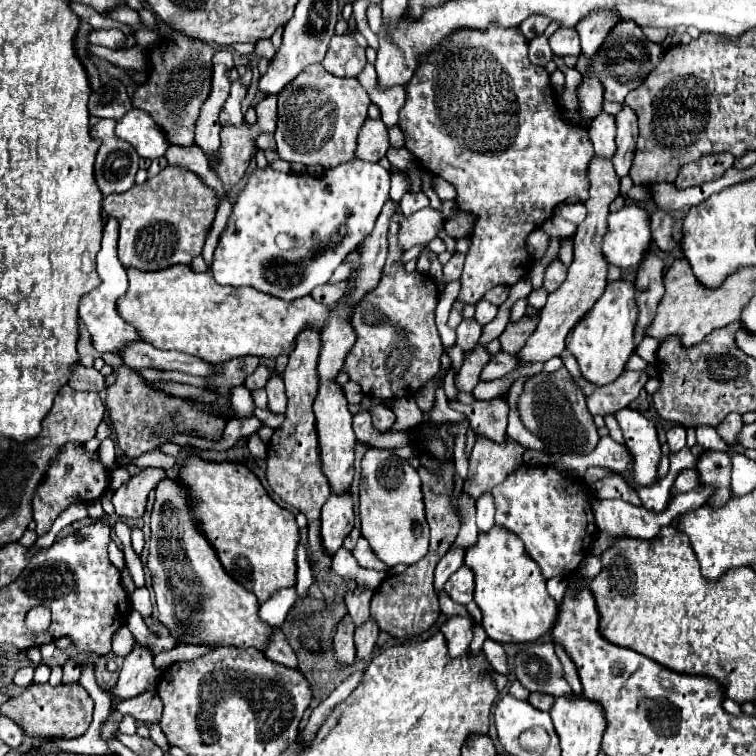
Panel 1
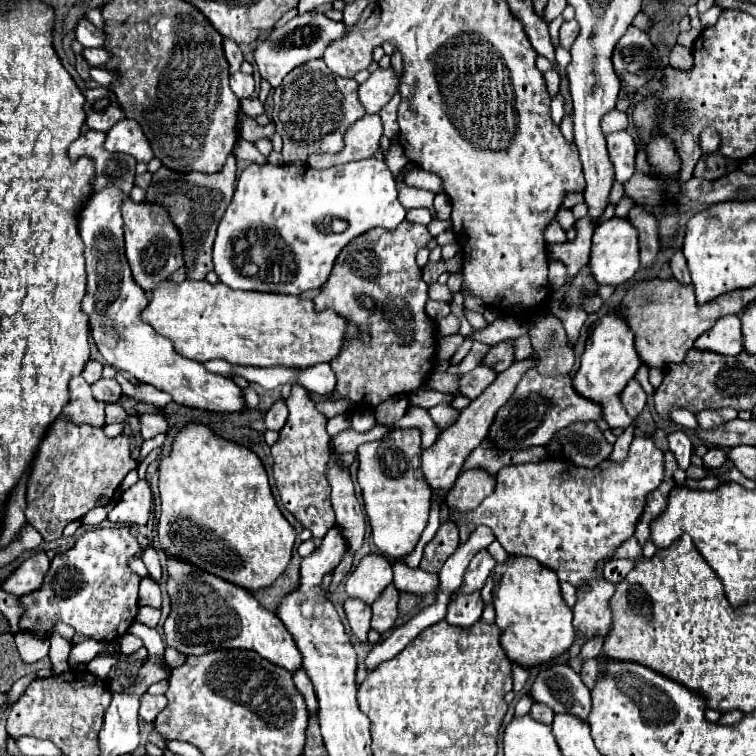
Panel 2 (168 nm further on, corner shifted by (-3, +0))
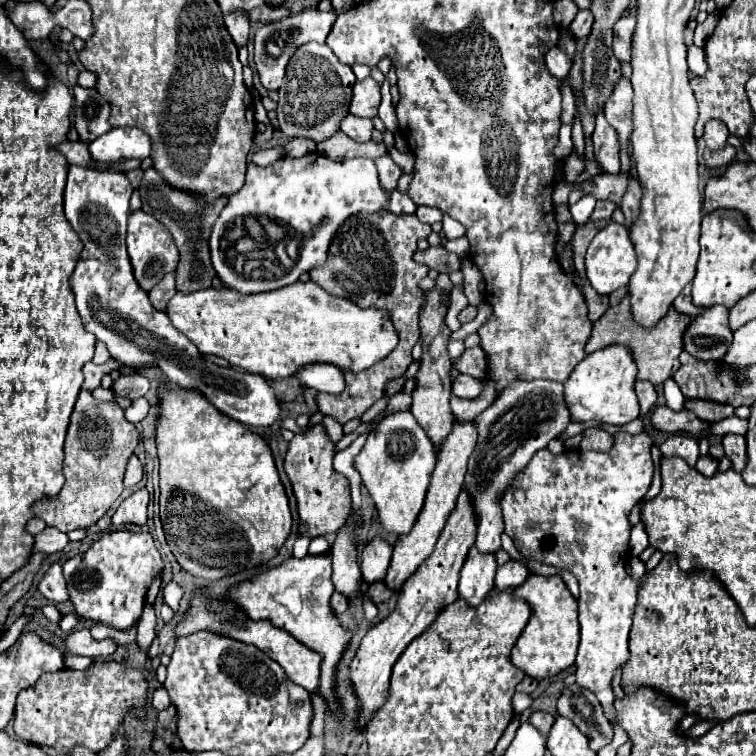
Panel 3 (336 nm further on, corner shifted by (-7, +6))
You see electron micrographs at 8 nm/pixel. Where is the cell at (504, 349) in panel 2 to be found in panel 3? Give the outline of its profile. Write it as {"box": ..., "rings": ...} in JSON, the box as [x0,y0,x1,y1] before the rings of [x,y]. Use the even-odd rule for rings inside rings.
{"box":[454,347,486,379],"rings":[[[472,347],[472,349],[464,349],[464,353],[454,361],[454,369],[458,373],[476,377],[476,379],[484,379],[486,373],[486,357],[482,353],[480,347]]]}

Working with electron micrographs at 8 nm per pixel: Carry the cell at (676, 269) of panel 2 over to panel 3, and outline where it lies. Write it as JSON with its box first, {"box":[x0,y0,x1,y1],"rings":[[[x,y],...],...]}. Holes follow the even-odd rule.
{"box":[674,283,732,361],"rings":[[[688,283],[674,301],[674,309],[690,317],[690,327],[684,331],[684,351],[702,361],[716,361],[732,343],[728,309],[724,309],[724,315],[714,315],[714,307],[696,307],[690,297],[690,287]]]}

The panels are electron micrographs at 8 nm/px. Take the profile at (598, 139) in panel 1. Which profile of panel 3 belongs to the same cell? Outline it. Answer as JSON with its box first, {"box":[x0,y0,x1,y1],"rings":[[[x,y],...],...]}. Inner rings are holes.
{"box":[604,75,632,173],"rings":[[[624,75],[620,77],[620,81],[616,81],[614,91],[604,105],[604,111],[606,111],[608,123],[616,129],[620,137],[620,161],[622,161],[620,173],[624,173],[630,169],[628,141],[632,133],[632,85]]]}

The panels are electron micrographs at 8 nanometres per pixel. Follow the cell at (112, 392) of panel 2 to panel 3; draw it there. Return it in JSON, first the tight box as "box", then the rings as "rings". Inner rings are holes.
{"box":[112,373,148,401],"rings":[[[140,373],[122,375],[120,379],[114,381],[112,391],[116,395],[122,395],[122,397],[128,397],[128,399],[134,401],[134,399],[146,395],[146,391],[148,391],[148,379],[144,375],[140,375]]]}

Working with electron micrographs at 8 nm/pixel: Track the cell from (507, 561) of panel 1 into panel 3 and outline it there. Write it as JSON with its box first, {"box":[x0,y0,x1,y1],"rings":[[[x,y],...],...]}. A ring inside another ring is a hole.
{"box":[512,575,580,679],"rings":[[[528,575],[528,579],[520,587],[516,587],[514,597],[530,603],[532,617],[512,649],[512,663],[532,679],[548,679],[572,667],[580,643],[578,605],[572,593],[566,589],[562,577]]]}

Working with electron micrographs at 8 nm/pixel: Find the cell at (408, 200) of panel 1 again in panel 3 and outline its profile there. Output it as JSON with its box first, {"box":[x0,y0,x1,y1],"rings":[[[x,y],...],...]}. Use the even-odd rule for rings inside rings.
{"box":[416,207,442,223],"rings":[[[418,207],[418,211],[416,211],[416,215],[418,215],[418,219],[422,221],[422,223],[438,223],[438,221],[442,221],[442,211],[440,209],[434,209],[434,207]]]}

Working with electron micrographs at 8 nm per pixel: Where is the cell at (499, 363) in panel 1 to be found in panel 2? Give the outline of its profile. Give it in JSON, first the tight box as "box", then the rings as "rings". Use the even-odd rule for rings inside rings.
{"box":[460,365,496,399],"rings":[[[480,365],[474,371],[462,375],[462,379],[460,379],[460,393],[466,395],[468,399],[476,399],[494,379],[496,379],[496,371],[492,371],[492,367]]]}

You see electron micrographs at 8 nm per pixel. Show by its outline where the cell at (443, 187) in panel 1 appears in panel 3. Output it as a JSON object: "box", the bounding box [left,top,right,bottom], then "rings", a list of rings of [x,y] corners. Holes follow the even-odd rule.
{"box":[390,149,414,173],"rings":[[[392,149],[390,155],[392,155],[394,161],[404,169],[404,173],[408,173],[408,171],[414,169],[414,155],[412,155],[412,153],[400,153],[400,151]]]}

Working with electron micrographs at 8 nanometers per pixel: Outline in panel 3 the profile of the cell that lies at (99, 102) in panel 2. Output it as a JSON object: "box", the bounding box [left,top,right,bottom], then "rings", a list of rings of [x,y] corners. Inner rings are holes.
{"box":[72,87,112,143],"rings":[[[74,87],[74,105],[72,105],[72,123],[78,131],[80,141],[90,143],[96,137],[108,133],[112,127],[108,123],[110,105],[108,101],[96,93],[96,89]]]}

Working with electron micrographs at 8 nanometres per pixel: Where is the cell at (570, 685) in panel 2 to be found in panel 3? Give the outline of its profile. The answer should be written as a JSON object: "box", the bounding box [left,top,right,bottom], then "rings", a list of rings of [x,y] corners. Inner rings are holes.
{"box":[558,685,612,751],"rings":[[[578,685],[566,687],[558,699],[558,713],[576,721],[594,751],[600,751],[612,741],[612,725],[604,717],[604,711],[592,691],[580,689]]]}

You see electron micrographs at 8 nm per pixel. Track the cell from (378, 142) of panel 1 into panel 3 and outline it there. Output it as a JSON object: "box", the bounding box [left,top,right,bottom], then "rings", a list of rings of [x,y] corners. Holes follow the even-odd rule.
{"box":[340,115,374,141],"rings":[[[348,115],[344,117],[344,121],[340,121],[340,131],[354,141],[370,141],[372,129],[374,129],[372,119],[364,119],[364,117]]]}

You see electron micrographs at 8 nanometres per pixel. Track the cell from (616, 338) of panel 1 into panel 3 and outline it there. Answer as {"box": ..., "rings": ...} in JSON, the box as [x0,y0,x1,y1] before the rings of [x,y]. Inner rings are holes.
{"box":[564,345,640,427],"rings":[[[610,345],[608,349],[600,349],[592,355],[586,355],[564,383],[564,399],[570,411],[570,421],[600,421],[622,427],[638,419],[640,407],[634,393],[634,381],[636,365],[632,361],[632,353],[628,353],[624,345]]]}

